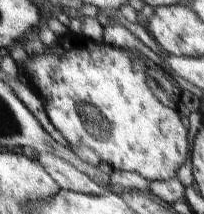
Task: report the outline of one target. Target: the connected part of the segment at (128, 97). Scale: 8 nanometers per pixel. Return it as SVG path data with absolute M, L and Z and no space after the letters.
M66 33L44 53L28 53L26 59L16 65L18 73L24 73L32 93L40 97L44 113L62 137L64 145L92 149L100 161L108 163L114 171L138 173L152 181L174 179L174 171L186 159L186 129L178 119L178 111L162 105L146 85L146 67L130 59L122 49L106 45L104 41L90 41L84 35Z

